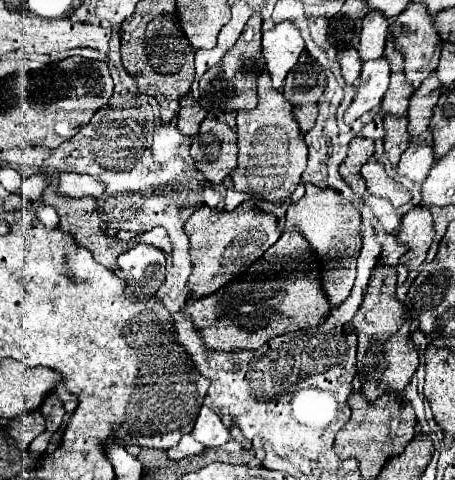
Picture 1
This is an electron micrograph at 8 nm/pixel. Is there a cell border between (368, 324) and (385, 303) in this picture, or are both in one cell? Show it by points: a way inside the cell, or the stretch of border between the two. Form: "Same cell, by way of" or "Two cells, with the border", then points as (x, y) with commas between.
Same cell, by way of (373, 330)

